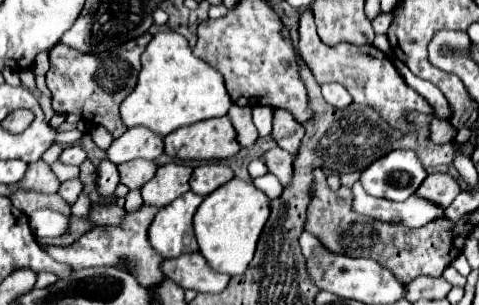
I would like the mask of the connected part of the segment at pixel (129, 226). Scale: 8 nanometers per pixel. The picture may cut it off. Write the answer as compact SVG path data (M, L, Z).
M143 205L139 211L135 211L131 215L125 215L125 221L121 223L121 227L95 227L95 229L83 233L73 245L67 245L67 247L41 245L41 247L55 261L67 263L75 271L77 269L85 269L85 267L97 267L97 265L115 267L117 263L125 261L127 267L129 267L129 271L137 277L137 281L141 281L141 285L145 285L149 289L149 285L153 285L153 281L159 281L163 277L163 273L159 269L161 257L157 257L157 253L153 253L153 249L151 249L151 245L147 241L147 227L153 221L153 217L155 217L157 211L159 209Z

